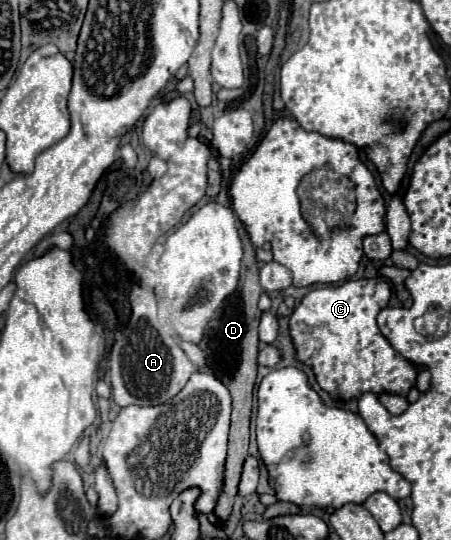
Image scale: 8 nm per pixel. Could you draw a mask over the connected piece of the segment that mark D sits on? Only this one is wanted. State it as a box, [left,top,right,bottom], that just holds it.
[199,226,263,518]

